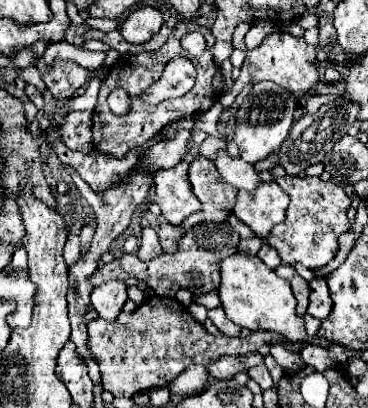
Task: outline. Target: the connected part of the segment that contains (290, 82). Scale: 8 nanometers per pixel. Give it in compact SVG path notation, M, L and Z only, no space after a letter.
M275 32L269 34L261 46L257 46L255 50L247 52L245 62L241 66L241 76L235 80L233 88L227 90L219 102L223 104L223 108L231 108L237 94L243 90L245 84L249 82L259 82L259 80L271 80L283 88L287 88L291 94L295 94L297 100L301 100L303 94L307 94L309 90L315 88L315 84L319 82L319 70L313 66L313 60L317 58L315 54L315 46L309 46L305 42L305 38L295 38L291 34L283 34L283 32Z

